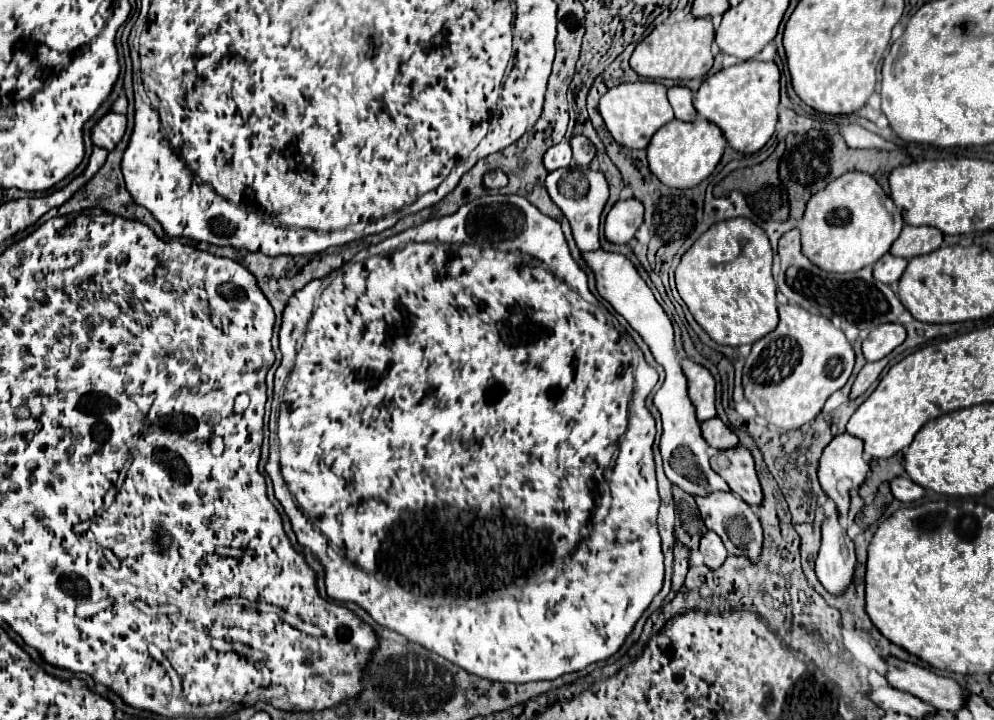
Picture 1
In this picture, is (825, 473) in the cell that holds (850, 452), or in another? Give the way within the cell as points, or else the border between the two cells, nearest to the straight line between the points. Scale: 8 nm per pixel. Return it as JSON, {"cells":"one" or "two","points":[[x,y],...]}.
{"cells":"one","points":[[834,463]]}

